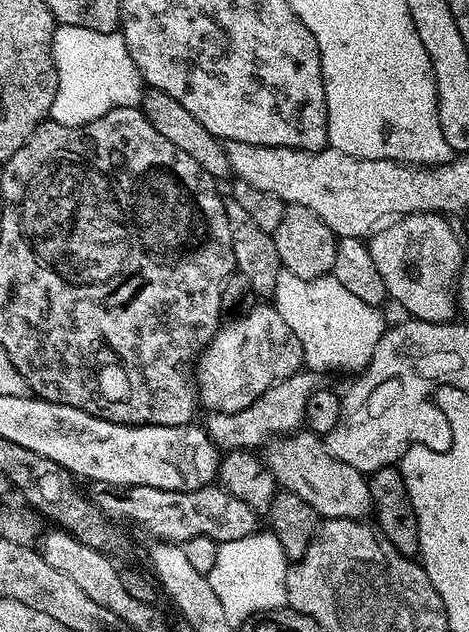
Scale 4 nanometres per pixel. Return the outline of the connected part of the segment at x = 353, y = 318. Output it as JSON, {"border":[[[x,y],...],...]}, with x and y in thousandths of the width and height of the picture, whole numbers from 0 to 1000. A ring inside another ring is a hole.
{"border":[[[601,427],[586,446],[578,481],[603,509],[616,500],[625,500],[625,513],[642,513],[642,506],[693,506],[693,570],[761,570],[772,585],[791,573],[791,560],[800,560],[800,547],[825,517],[806,483],[772,478],[708,434],[657,443]]]}

